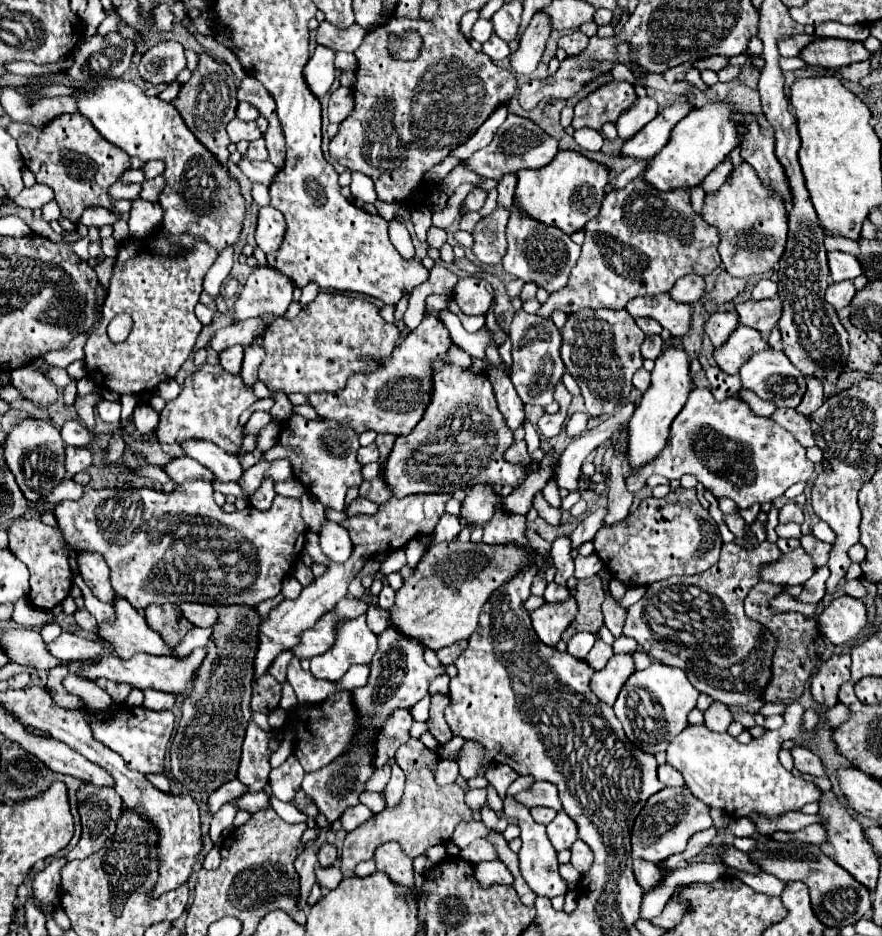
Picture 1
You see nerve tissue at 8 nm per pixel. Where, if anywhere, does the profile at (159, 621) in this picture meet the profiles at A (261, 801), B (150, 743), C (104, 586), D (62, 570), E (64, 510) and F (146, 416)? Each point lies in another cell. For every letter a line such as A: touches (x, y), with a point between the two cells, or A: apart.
A: apart
B: apart
C: apart
D: apart
E: touches (161, 603)
F: apart

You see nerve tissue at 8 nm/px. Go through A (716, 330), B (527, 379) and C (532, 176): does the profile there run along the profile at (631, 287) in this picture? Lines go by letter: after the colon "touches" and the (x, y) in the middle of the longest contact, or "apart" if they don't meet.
A: apart
B: touches (542, 316)
C: touches (599, 210)

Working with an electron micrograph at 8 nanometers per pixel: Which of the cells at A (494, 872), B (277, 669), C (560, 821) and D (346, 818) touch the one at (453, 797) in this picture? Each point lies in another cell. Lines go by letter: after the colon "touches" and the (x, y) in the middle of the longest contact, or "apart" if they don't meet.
A: apart
B: apart
C: apart
D: touches (361, 823)

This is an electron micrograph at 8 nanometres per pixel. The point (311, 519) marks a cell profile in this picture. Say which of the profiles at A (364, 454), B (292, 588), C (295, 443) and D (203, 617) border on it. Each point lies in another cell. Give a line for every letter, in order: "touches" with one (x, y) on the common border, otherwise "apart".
A: apart
B: apart
C: touches (316, 498)
D: apart

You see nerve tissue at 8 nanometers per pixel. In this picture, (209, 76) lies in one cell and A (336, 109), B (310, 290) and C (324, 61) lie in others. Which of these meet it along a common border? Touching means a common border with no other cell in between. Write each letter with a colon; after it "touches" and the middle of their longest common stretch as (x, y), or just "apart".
A: apart
B: apart
C: apart

